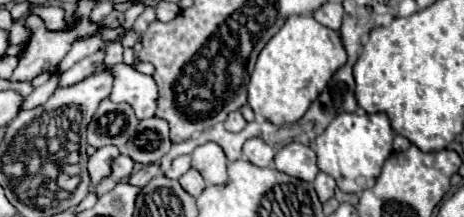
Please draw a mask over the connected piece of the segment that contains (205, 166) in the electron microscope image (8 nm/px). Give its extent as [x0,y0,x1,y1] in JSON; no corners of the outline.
[193,142,227,184]

